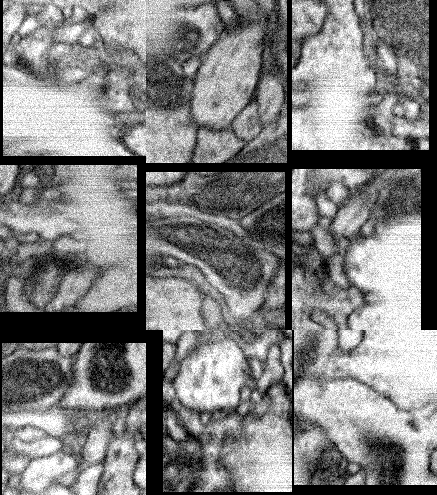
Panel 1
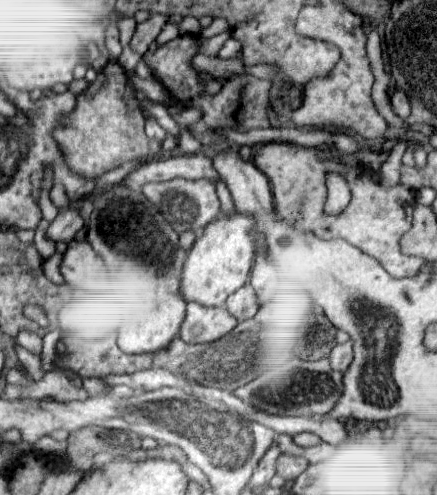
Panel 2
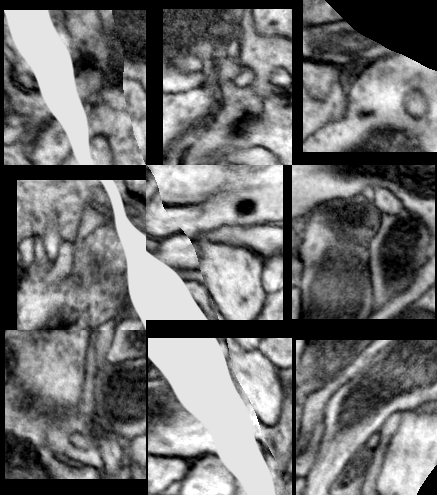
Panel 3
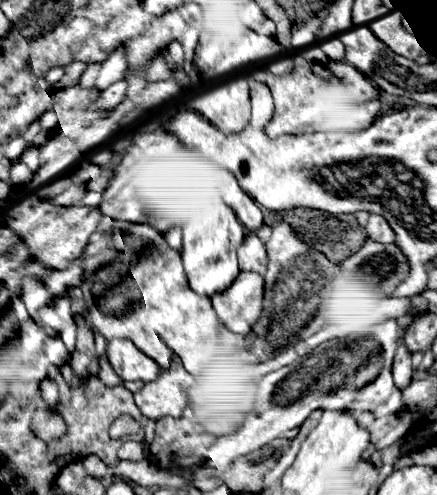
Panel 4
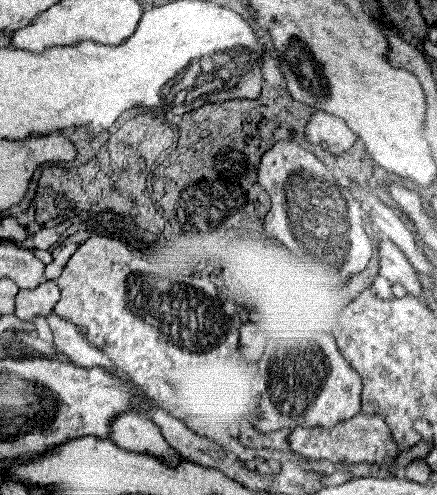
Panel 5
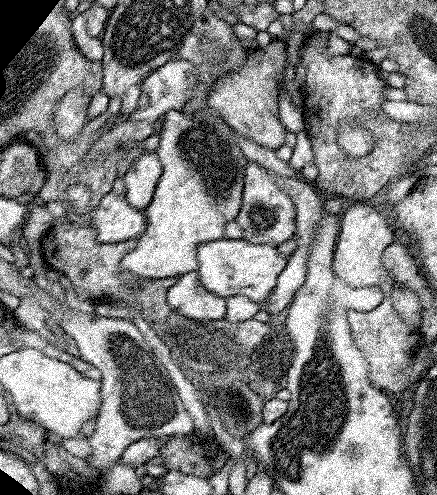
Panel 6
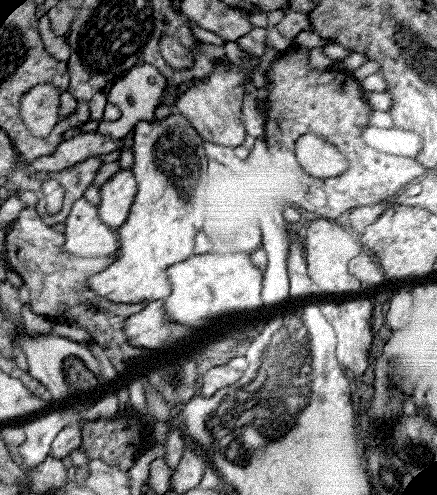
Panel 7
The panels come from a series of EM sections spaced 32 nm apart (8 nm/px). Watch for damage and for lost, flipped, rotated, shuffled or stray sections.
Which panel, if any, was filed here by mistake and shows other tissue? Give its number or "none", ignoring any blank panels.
5

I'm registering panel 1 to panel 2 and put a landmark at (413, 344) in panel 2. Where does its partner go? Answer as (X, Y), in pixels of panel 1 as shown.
(420, 469)

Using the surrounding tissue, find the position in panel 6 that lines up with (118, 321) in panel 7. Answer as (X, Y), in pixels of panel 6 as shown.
(159, 295)

